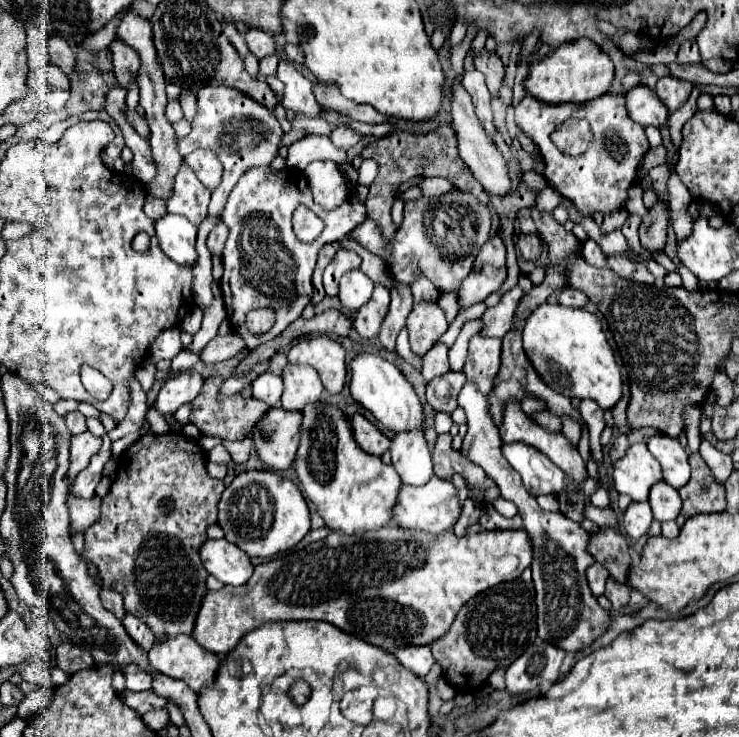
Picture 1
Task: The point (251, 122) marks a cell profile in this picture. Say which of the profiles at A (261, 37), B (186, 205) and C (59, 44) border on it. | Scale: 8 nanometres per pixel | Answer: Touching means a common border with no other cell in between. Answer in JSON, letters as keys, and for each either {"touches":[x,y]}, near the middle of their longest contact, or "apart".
{"A":"apart","B":{"touches":[208,205]},"C":"apart"}

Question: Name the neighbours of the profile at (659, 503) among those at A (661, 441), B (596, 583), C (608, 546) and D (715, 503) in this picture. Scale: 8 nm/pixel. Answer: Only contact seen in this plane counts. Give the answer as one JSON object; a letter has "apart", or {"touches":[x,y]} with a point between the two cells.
{"A":{"touches":[669,484]},"B":"apart","C":"apart","D":{"touches":[681,503]}}

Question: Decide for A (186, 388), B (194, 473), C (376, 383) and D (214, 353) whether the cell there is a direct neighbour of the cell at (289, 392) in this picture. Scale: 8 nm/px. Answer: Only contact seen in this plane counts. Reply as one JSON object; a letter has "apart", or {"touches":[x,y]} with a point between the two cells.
{"A":"apart","B":"apart","C":"apart","D":"apart"}

